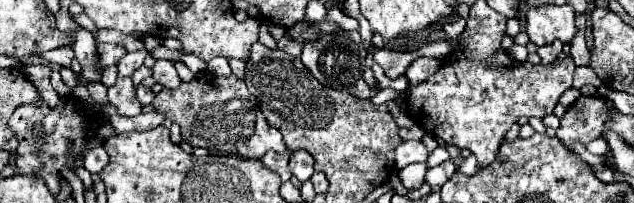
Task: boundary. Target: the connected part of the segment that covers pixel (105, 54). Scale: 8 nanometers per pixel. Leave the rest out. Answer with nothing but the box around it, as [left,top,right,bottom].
[97,41,127,69]

